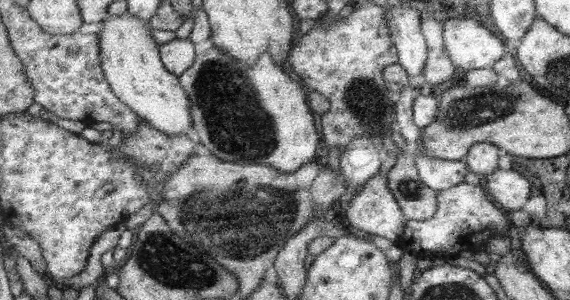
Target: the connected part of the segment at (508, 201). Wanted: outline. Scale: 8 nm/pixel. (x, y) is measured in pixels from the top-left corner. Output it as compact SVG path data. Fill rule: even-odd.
M499 169L483 180L486 192L505 211L521 210L532 199L533 185L517 170Z

